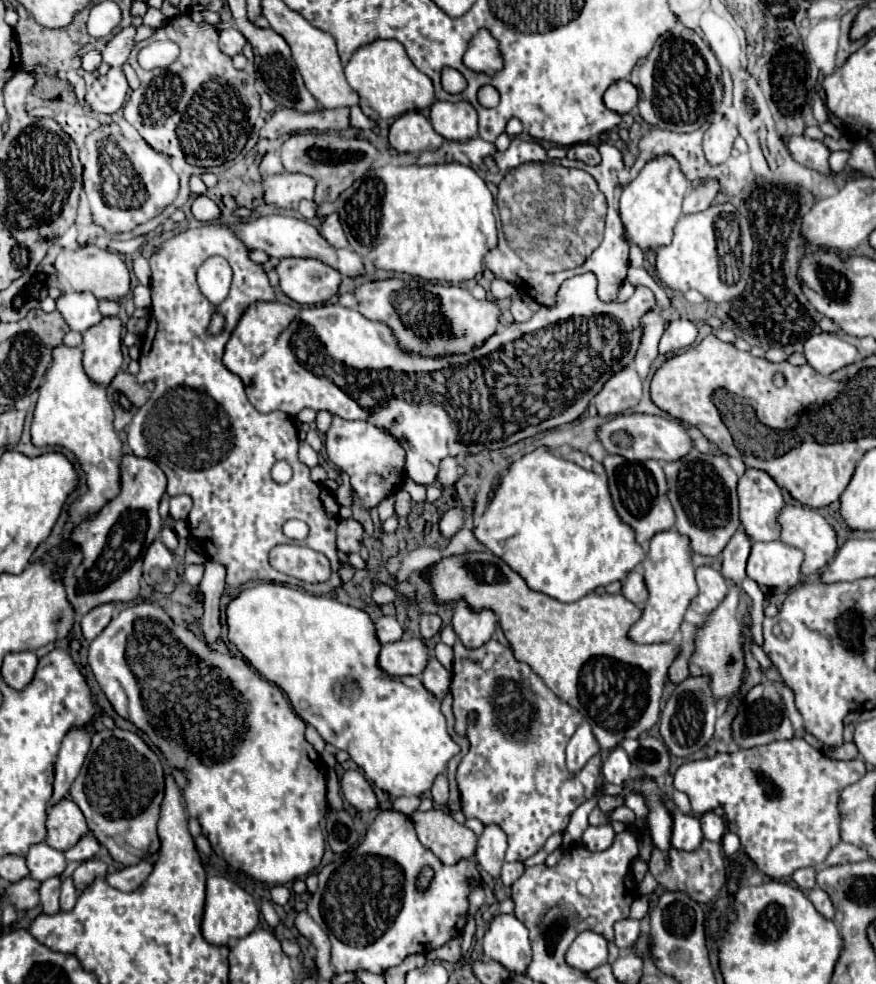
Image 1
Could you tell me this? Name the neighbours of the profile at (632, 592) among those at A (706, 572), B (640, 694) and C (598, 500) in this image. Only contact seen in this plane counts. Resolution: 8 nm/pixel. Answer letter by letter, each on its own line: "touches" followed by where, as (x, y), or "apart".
A: apart
B: touches (630, 600)
C: touches (630, 572)

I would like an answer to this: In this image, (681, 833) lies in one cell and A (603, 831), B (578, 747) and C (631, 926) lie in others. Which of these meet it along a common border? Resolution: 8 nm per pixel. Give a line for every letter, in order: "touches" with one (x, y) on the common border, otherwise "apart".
A: apart
B: apart
C: apart

